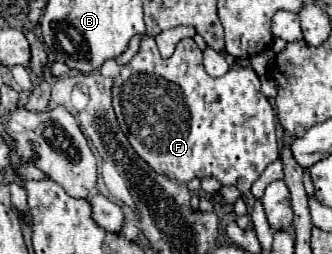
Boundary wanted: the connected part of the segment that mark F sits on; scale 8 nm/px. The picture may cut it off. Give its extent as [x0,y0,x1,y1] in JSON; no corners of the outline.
[113,36,279,194]

